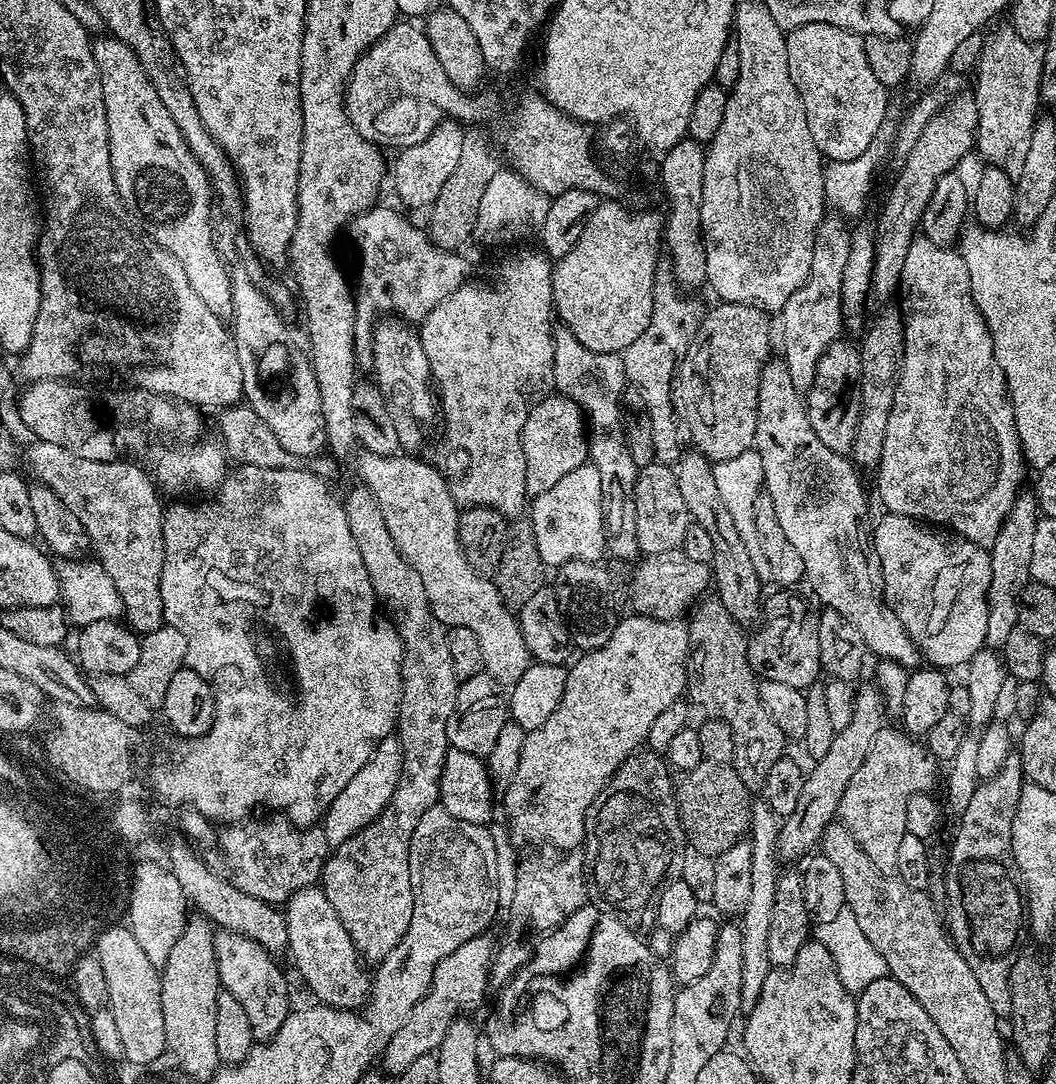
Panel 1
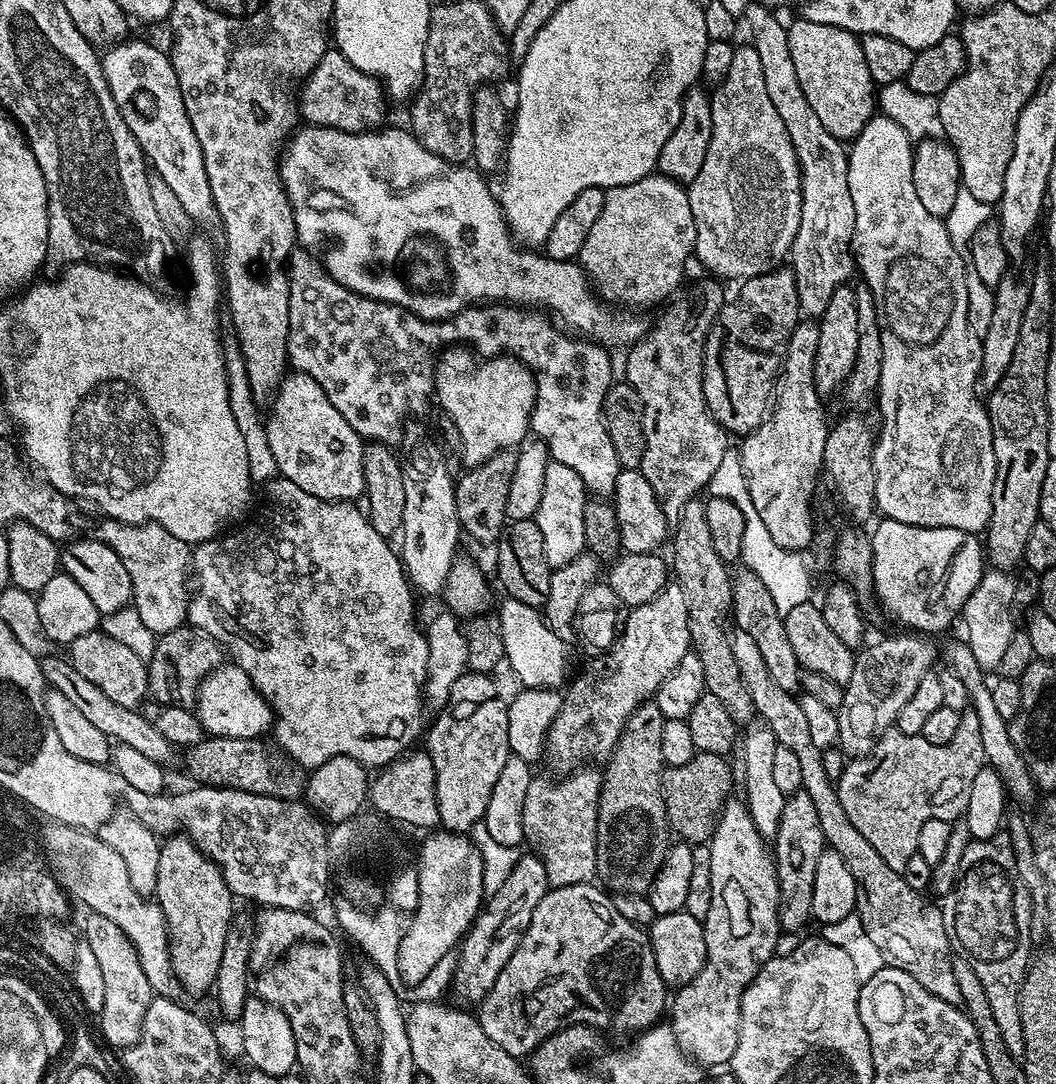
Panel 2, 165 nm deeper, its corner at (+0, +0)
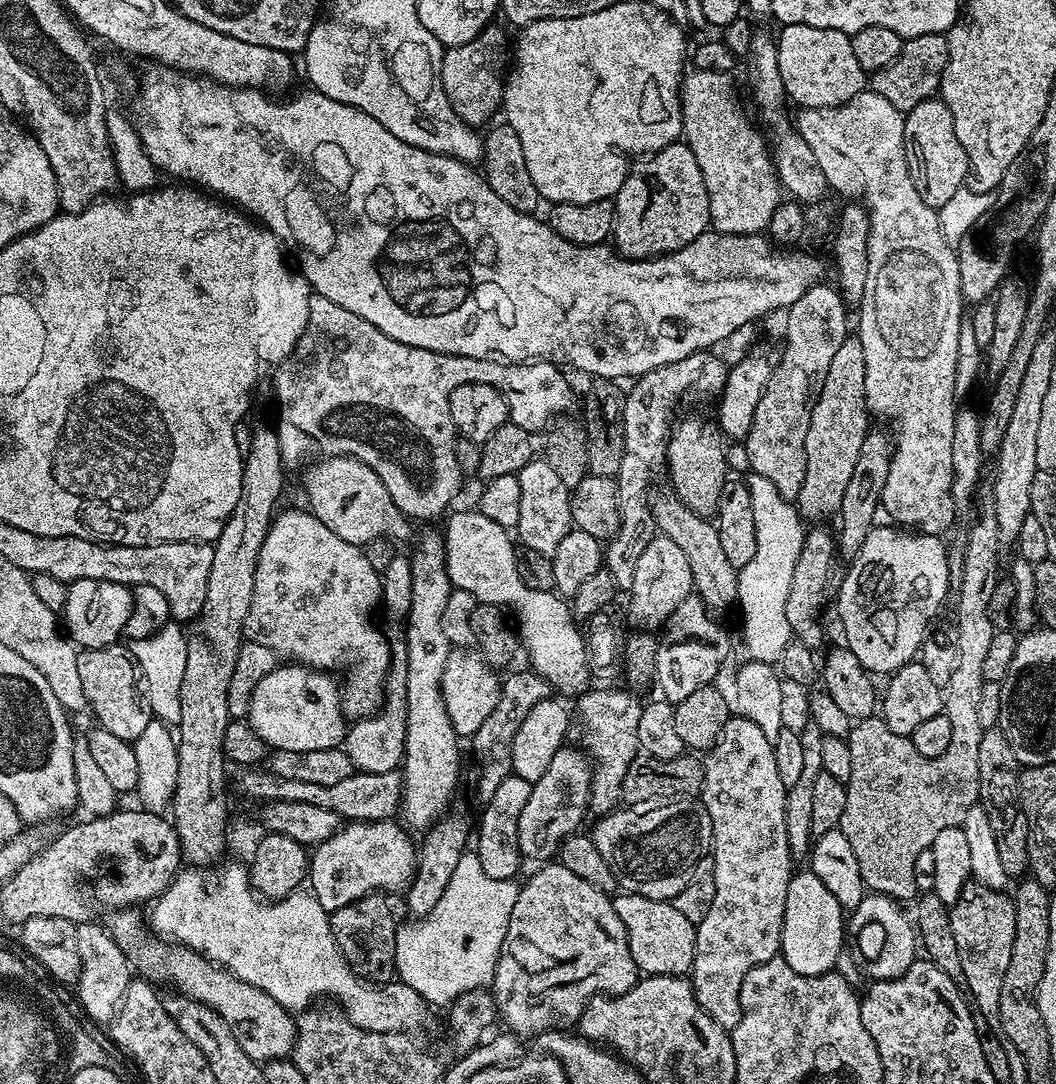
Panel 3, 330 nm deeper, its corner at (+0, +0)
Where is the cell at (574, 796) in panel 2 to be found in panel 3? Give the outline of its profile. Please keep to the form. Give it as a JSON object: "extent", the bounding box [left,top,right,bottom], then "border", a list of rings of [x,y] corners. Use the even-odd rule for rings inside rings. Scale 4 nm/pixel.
{"extent":[568,687,644,818],"border":[[[623,687],[595,688],[581,692],[575,697],[576,709],[573,707],[570,712],[568,740],[591,757],[592,793],[588,799],[588,806],[591,815],[599,818],[613,811],[619,805],[616,803],[621,803],[622,778],[626,778],[630,762],[640,752],[638,718],[642,718],[644,704],[636,697],[639,695]]]}

